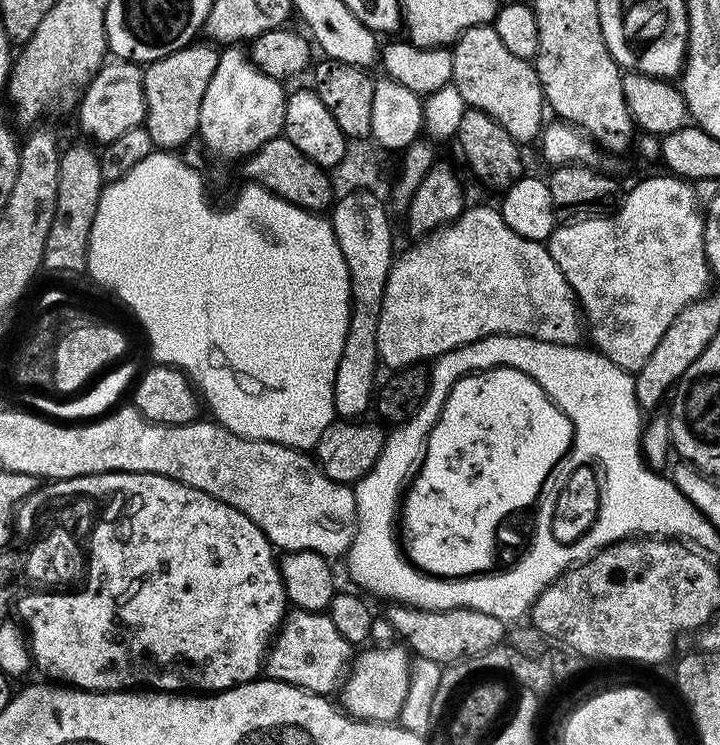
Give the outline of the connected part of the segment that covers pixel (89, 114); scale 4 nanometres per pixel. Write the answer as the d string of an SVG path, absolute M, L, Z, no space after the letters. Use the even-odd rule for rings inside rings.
M132 62L105 63L79 97L79 112L81 130L89 136L89 141L97 140L92 142L100 146L114 142L114 138L126 134L126 130L141 127L148 115L143 71Z

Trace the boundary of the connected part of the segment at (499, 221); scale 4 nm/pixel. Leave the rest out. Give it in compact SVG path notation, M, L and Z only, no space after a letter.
M465 207L452 224L417 239L413 248L392 261L378 317L377 354L388 370L403 370L435 361L485 336L529 336L551 344L576 346L585 339L586 325L576 295L541 241L522 238L502 218L499 207Z

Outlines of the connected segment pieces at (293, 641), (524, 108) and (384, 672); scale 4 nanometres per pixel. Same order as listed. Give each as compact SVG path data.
M292 610L284 617L266 657L267 679L303 688L305 692L332 694L345 683L354 660L354 646L338 634L334 622L323 612Z
M492 24L474 26L462 32L450 51L452 83L458 94L462 94L465 105L490 114L490 118L494 118L494 122L498 122L498 126L502 126L517 144L527 146L531 140L533 143L546 124L544 91L533 61L510 54Z
M372 646L364 651L368 650L369 652L364 652L361 656L359 653L355 657L354 671L347 683L343 685L343 711L355 719L375 720L377 724L399 721L403 702L407 698L408 685L413 677L409 649L404 646L388 649L378 649Z

